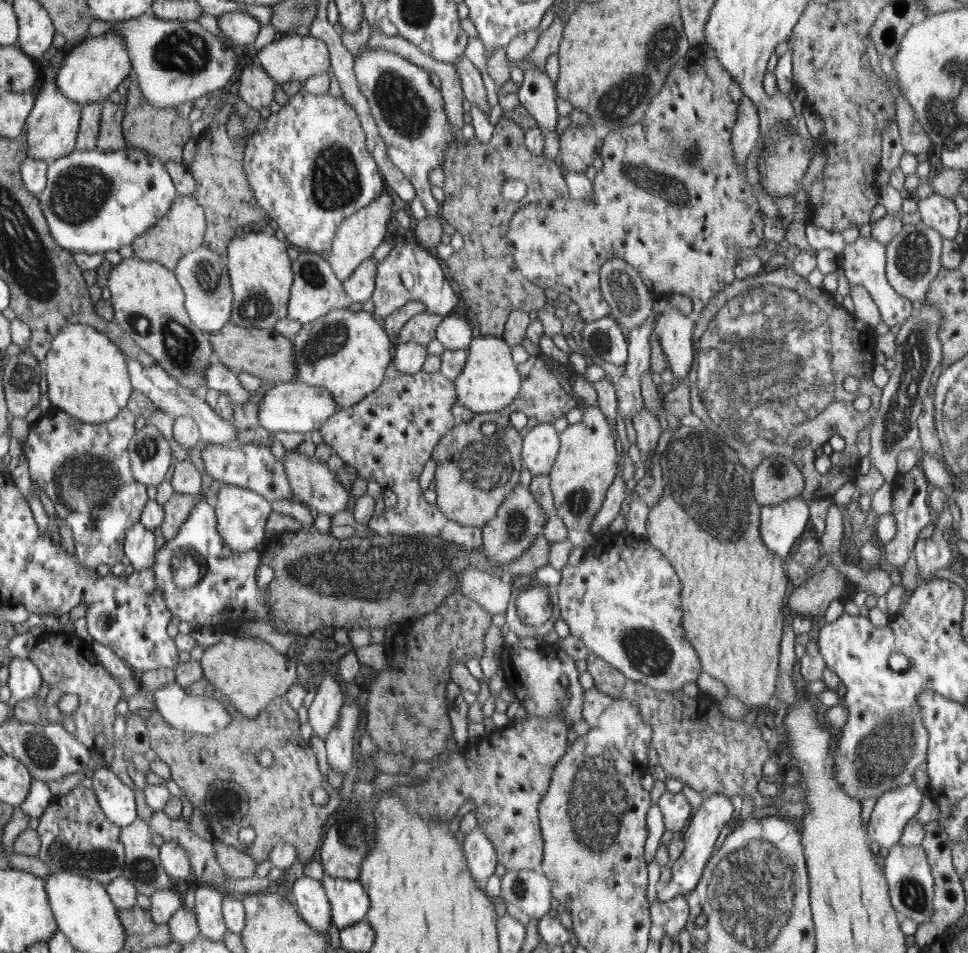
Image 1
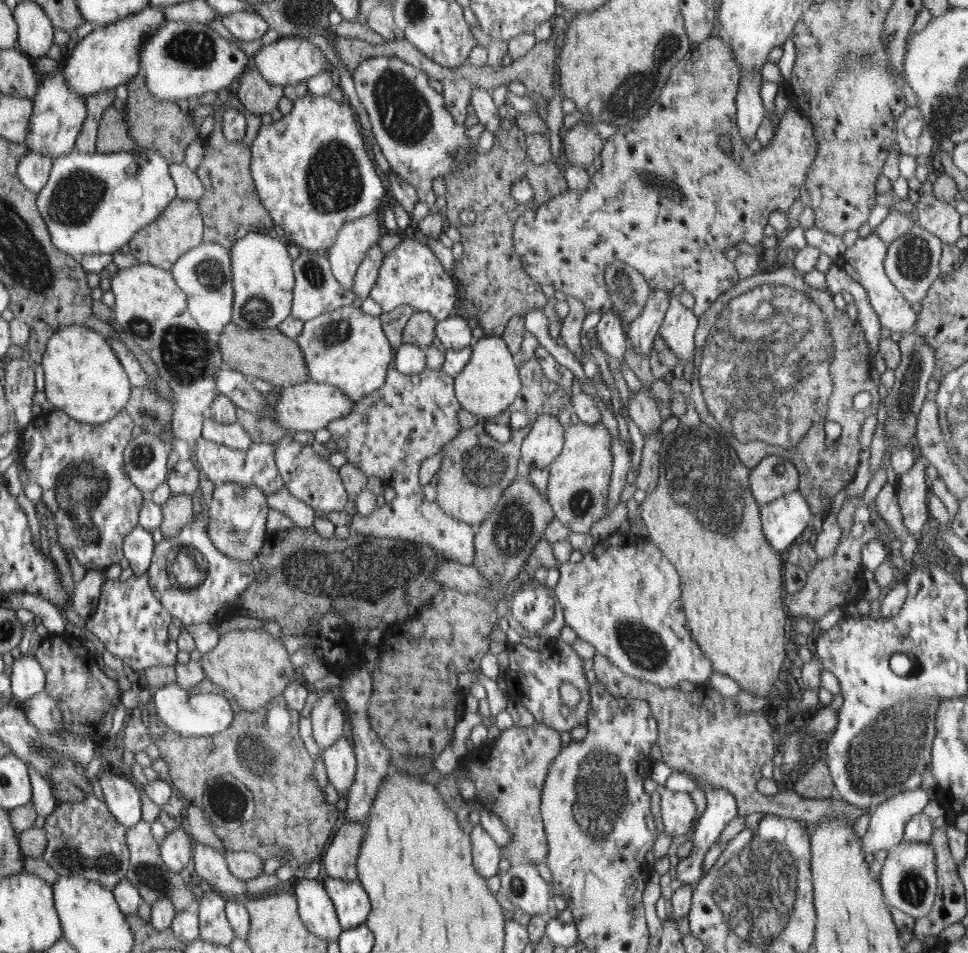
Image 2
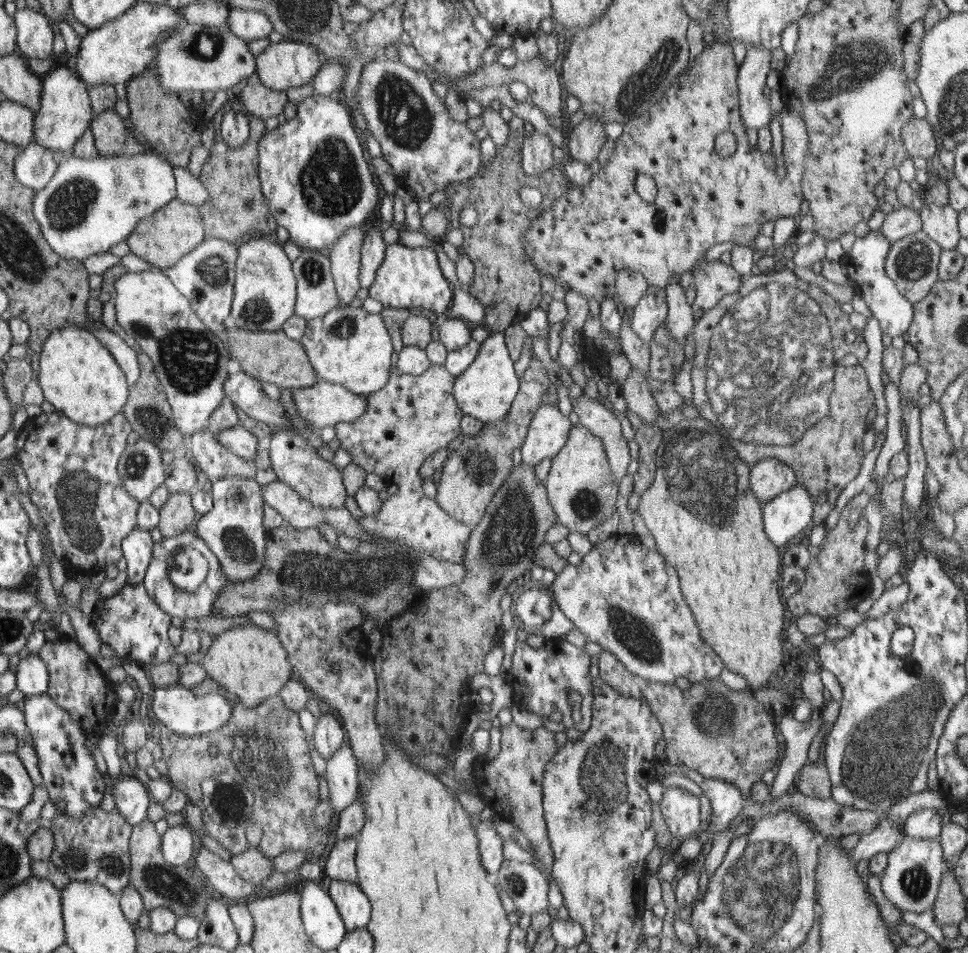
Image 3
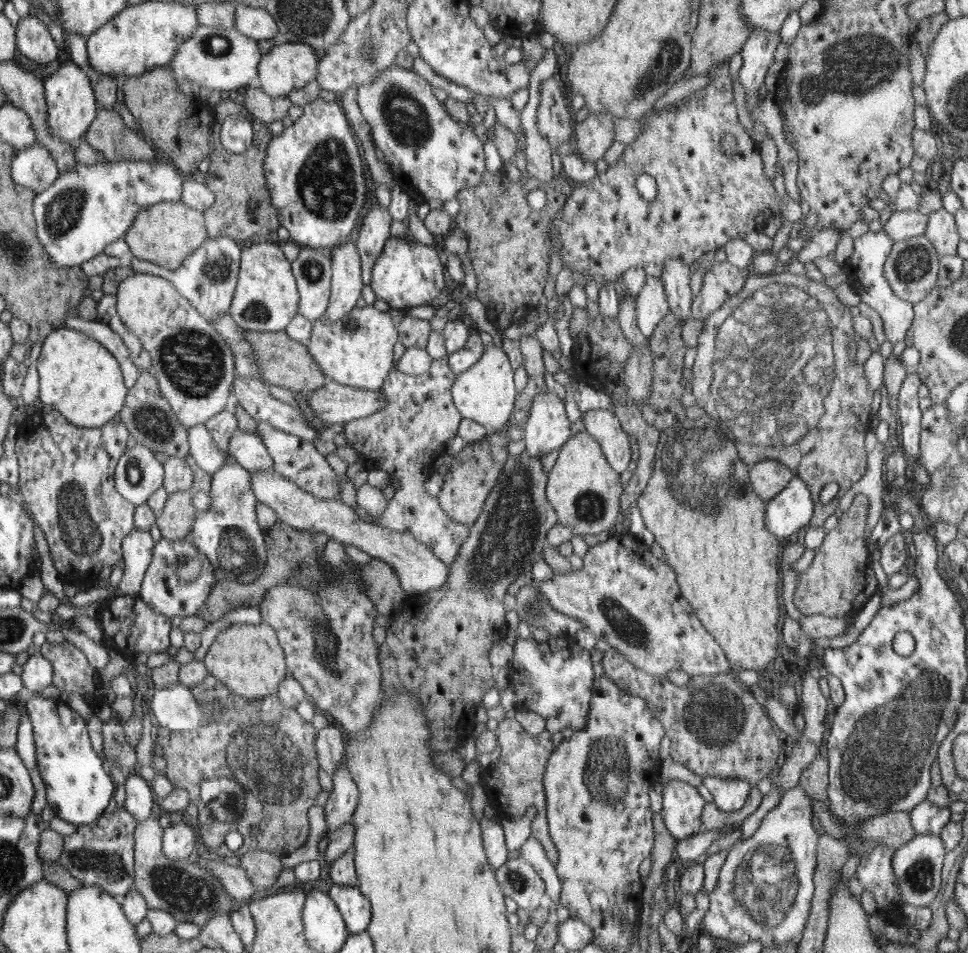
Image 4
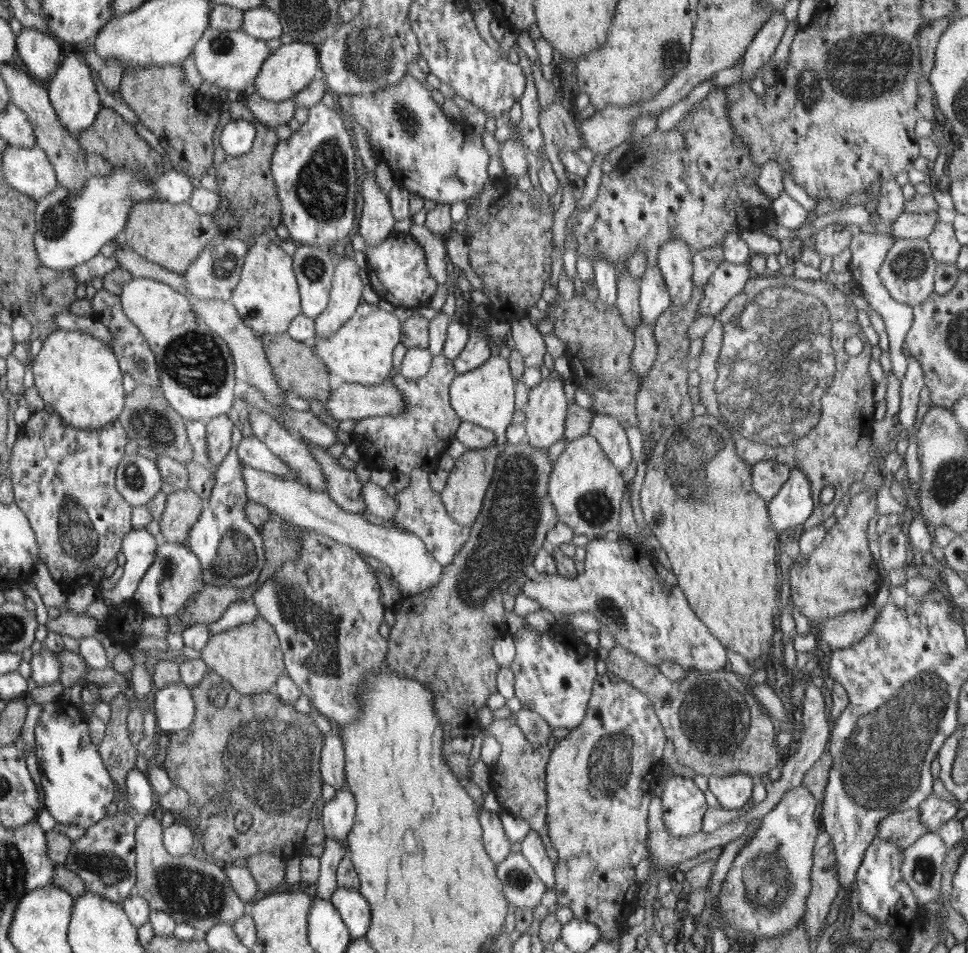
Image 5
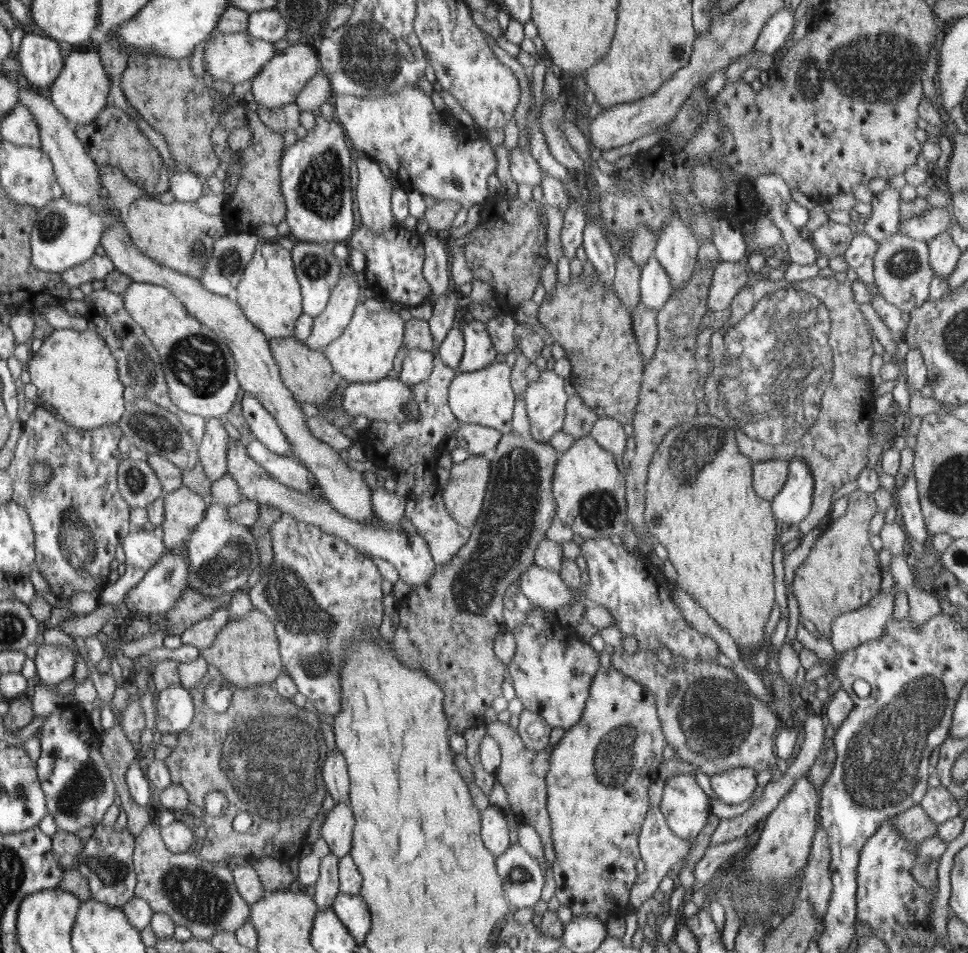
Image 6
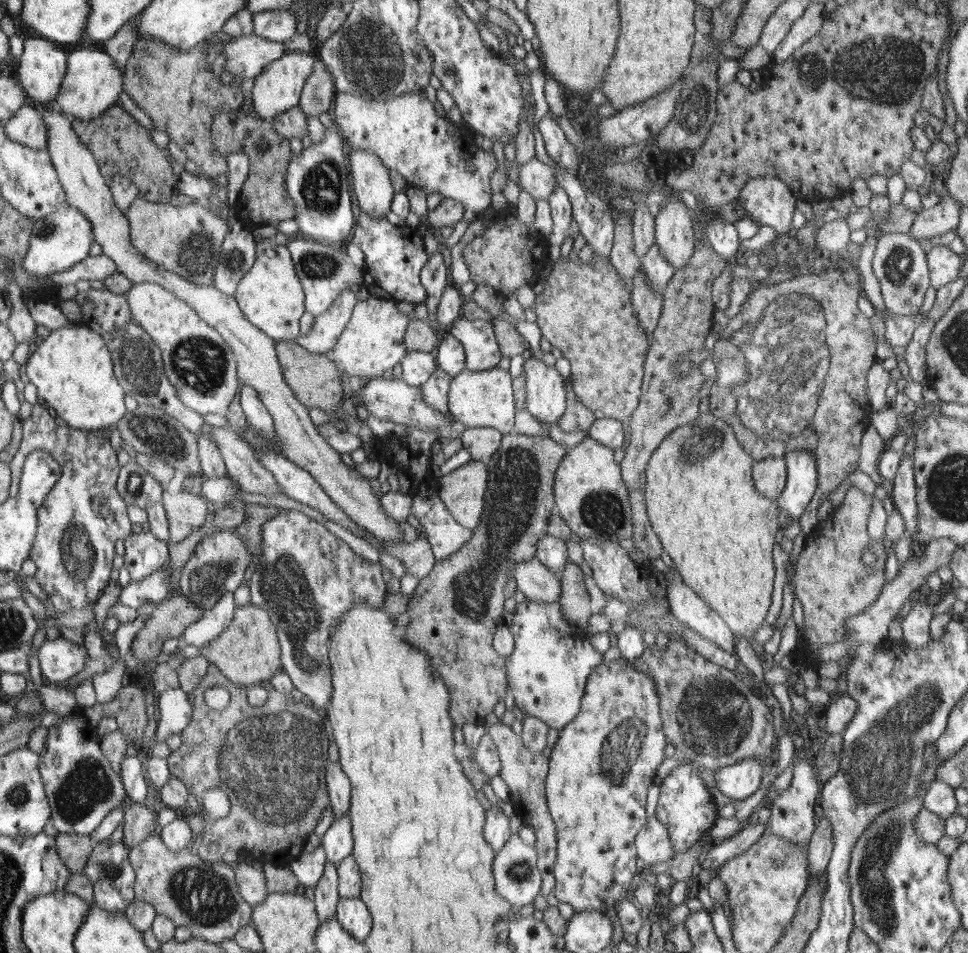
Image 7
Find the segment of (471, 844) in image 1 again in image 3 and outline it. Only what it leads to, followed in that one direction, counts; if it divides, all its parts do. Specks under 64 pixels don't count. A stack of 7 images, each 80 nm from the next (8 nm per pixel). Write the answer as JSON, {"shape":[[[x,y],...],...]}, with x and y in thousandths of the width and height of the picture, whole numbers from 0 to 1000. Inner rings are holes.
{"shape":[[[496,861],[492,869],[492,876],[495,877],[495,893],[499,910],[512,919],[522,901],[520,897],[521,881],[513,875],[511,861]]]}

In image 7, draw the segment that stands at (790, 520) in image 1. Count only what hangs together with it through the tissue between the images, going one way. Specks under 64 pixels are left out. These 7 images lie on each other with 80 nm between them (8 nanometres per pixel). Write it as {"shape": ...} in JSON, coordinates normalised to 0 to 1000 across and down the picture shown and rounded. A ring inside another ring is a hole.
{"shape":[[[819,472],[811,476],[813,507],[800,527],[816,544],[826,544],[837,530],[845,510],[842,478],[838,472]]]}

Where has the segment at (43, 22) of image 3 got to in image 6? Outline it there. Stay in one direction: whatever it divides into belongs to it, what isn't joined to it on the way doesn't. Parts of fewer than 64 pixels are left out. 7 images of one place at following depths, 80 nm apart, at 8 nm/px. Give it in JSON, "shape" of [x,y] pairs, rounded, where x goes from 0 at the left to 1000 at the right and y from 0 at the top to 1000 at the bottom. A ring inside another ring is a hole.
{"shape":[[[25,37],[18,59],[29,89],[41,97],[52,94],[64,73],[64,65],[67,65],[62,47],[52,39]]]}

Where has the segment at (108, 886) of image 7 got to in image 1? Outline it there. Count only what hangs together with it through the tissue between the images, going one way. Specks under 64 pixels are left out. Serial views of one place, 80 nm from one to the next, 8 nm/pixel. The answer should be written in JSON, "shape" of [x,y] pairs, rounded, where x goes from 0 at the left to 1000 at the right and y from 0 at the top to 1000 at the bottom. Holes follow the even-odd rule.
{"shape":[[[80,825],[65,835],[56,835],[52,846],[45,854],[42,854],[38,873],[43,885],[39,899],[50,908],[54,916],[80,917],[106,927],[108,930],[116,922],[127,919],[127,909],[130,903],[130,890],[124,885],[127,871],[107,854],[96,828]]]}

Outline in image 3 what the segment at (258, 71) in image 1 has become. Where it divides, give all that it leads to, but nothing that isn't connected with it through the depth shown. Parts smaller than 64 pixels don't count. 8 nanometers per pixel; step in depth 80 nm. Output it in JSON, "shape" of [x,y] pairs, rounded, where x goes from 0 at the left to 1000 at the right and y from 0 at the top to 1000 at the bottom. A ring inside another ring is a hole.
{"shape":[[[259,78],[252,87],[247,102],[259,121],[267,124],[281,124],[292,118],[296,95],[284,95],[273,89],[267,78]]]}

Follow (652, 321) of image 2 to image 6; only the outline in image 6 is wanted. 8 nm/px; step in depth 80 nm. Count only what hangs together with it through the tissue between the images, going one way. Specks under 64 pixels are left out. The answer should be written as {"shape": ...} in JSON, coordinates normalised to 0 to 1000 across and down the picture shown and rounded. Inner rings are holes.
{"shape":[[[676,268],[671,269],[669,276],[662,283],[660,298],[663,318],[674,325],[681,326],[693,312],[693,290],[686,284],[685,277]]]}

